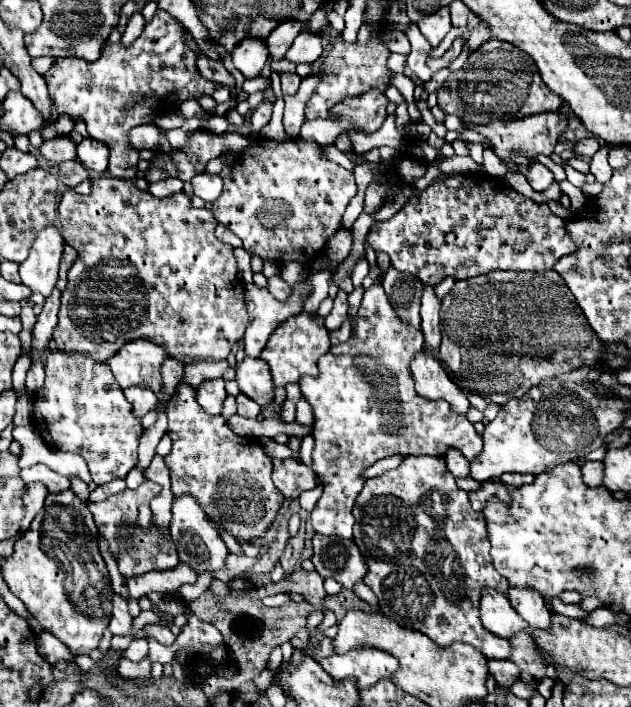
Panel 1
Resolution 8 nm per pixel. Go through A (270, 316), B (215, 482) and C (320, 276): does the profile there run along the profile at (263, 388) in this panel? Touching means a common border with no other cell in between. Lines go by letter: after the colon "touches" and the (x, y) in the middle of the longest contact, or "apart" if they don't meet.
A: touches (252, 357)
B: apart
C: touches (269, 370)

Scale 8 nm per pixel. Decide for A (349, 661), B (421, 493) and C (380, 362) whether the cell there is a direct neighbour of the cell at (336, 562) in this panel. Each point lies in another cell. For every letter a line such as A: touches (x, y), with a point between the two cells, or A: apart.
A: apart
B: touches (363, 557)
C: touches (333, 535)

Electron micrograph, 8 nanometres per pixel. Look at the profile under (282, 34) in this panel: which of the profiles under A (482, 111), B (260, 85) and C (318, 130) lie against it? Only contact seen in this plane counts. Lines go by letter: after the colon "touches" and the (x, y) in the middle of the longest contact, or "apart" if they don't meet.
A: apart
B: apart
C: apart

